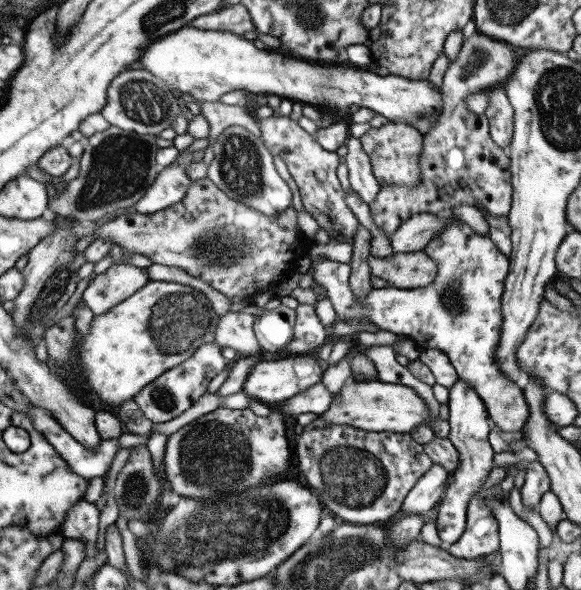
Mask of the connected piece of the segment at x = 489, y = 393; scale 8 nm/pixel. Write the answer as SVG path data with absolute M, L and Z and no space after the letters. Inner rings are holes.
M450 211L436 214L446 216L450 225L440 229L440 233L422 247L436 262L436 277L430 285L408 290L371 287L362 299L356 299L348 285L349 266L327 258L317 262L313 258L311 278L324 288L337 318L343 322L366 316L379 330L414 339L415 344L422 343L426 350L442 351L454 367L457 379L472 387L482 399L494 425L506 433L520 431L529 415L522 388L508 380L496 362L502 325L500 297L508 273L508 258L488 235L477 235L460 219L452 219Z

